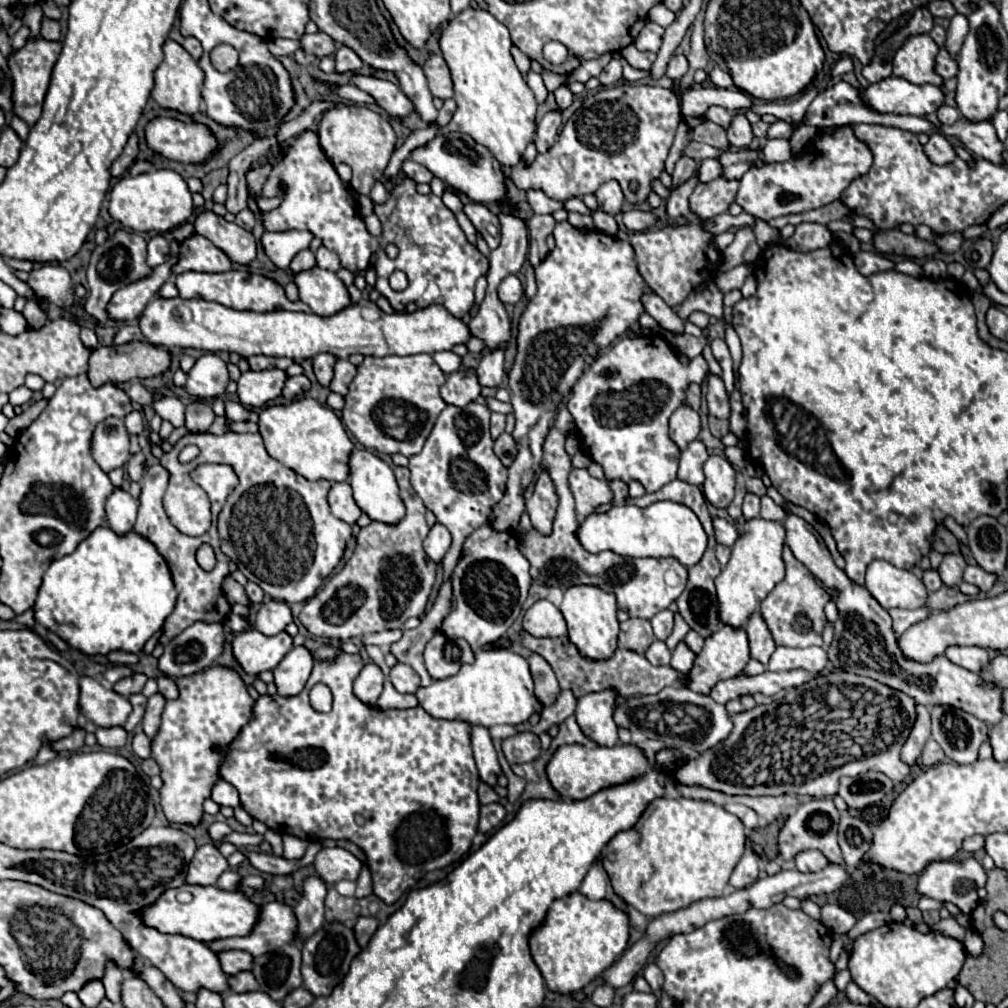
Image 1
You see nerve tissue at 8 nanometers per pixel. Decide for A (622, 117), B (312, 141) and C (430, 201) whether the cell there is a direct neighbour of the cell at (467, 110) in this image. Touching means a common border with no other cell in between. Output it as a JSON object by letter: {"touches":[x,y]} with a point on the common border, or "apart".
{"A":{"touches":[513,165]},"B":"apart","C":"apart"}

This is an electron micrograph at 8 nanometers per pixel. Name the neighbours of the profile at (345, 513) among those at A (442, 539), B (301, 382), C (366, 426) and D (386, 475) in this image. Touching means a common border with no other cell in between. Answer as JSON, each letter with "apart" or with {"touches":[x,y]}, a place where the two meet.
{"A":"apart","B":"apart","C":"apart","D":{"touches":[353,497]}}

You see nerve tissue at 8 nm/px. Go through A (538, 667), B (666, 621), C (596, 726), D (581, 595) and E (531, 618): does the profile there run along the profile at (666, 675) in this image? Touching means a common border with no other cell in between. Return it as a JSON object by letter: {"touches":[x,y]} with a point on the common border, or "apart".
{"A":{"touches":[550,667]},"B":"apart","C":{"touches":[601,690]},"D":{"touches":[588,656]},"E":{"touches":[542,636]}}

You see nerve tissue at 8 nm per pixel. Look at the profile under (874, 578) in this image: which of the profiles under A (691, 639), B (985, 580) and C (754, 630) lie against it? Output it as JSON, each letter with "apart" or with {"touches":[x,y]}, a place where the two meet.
{"A":"apart","B":"apart","C":"apart"}

